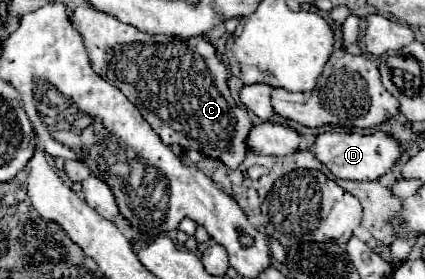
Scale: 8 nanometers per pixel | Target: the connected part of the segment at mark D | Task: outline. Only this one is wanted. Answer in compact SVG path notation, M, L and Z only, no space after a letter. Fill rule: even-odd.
M328 131L316 137L314 155L320 163L324 163L338 179L352 181L376 181L382 175L390 173L398 163L402 147L388 131L374 131L368 135L360 133L344 133L344 131Z

